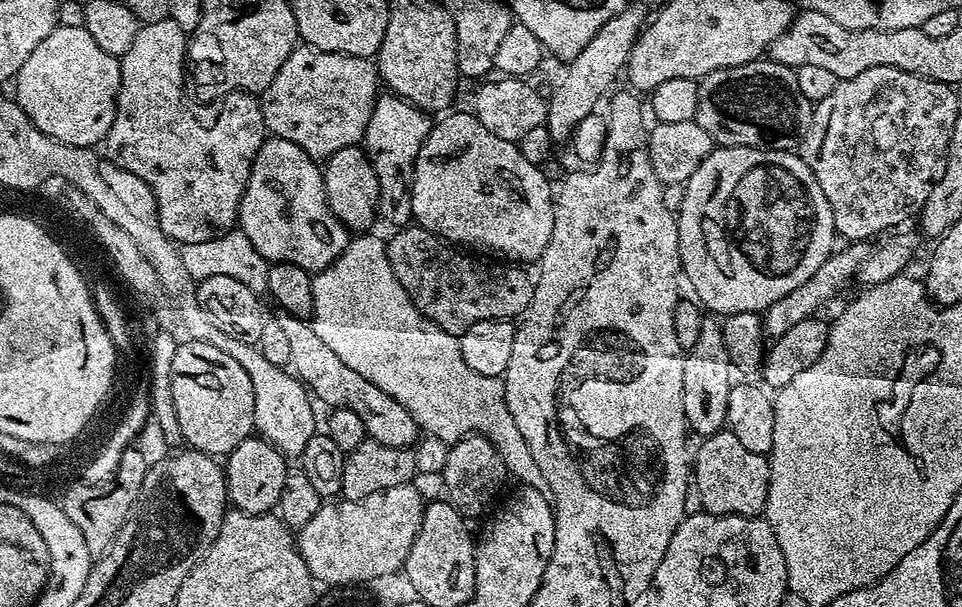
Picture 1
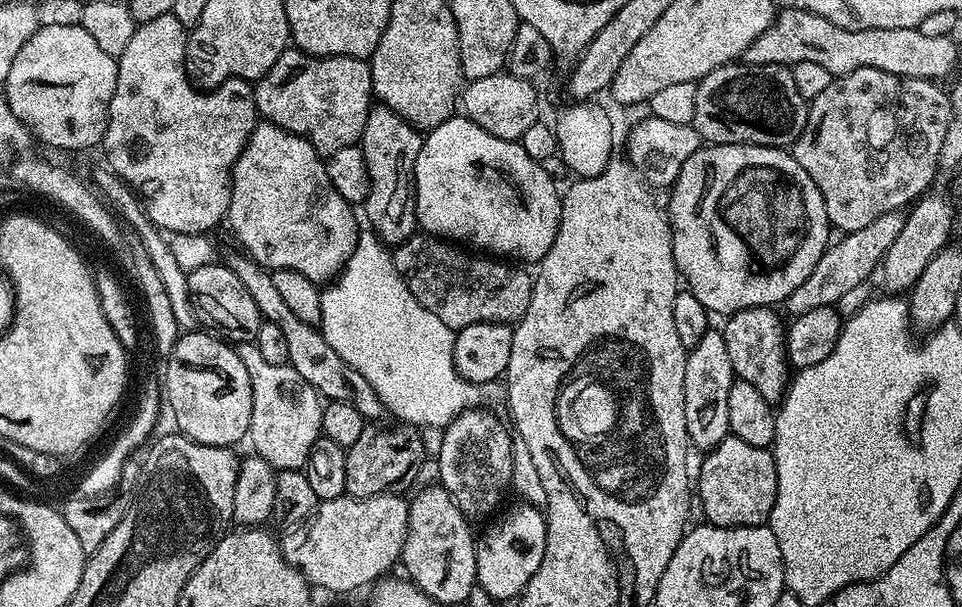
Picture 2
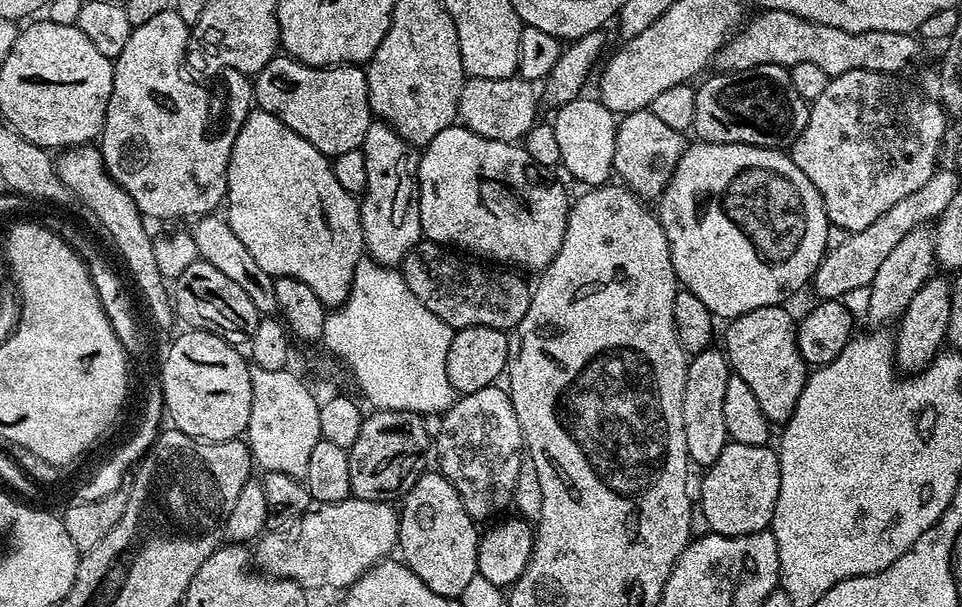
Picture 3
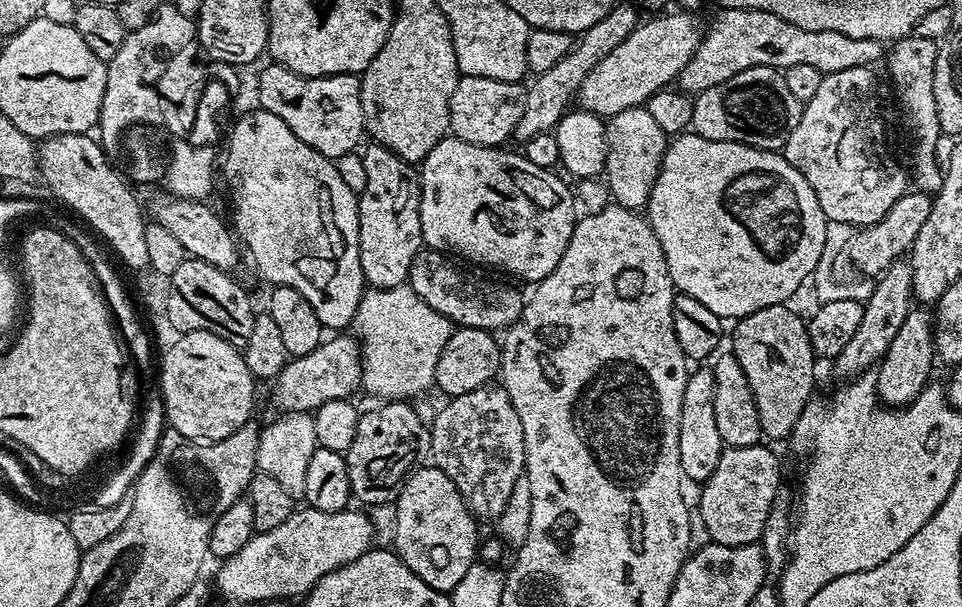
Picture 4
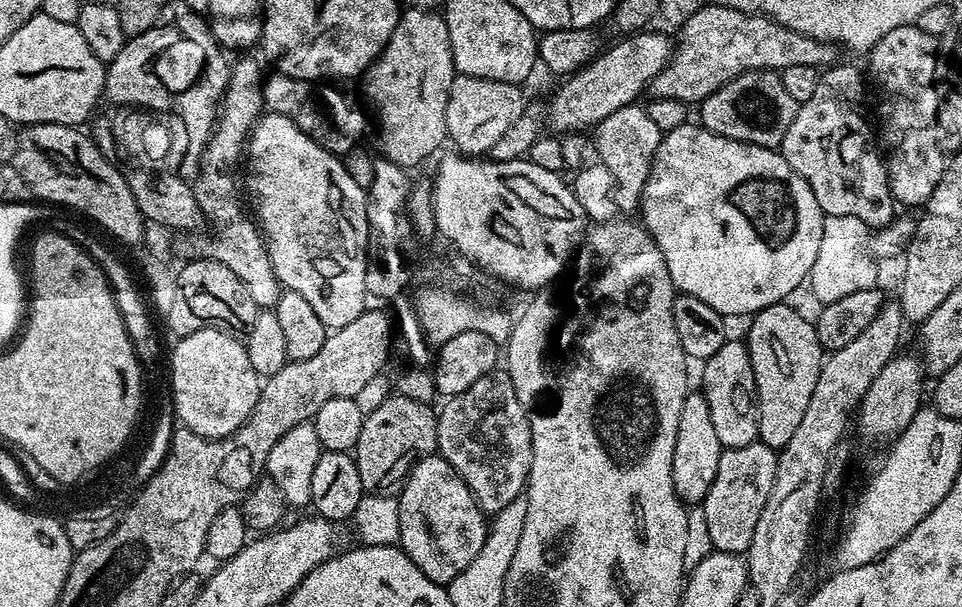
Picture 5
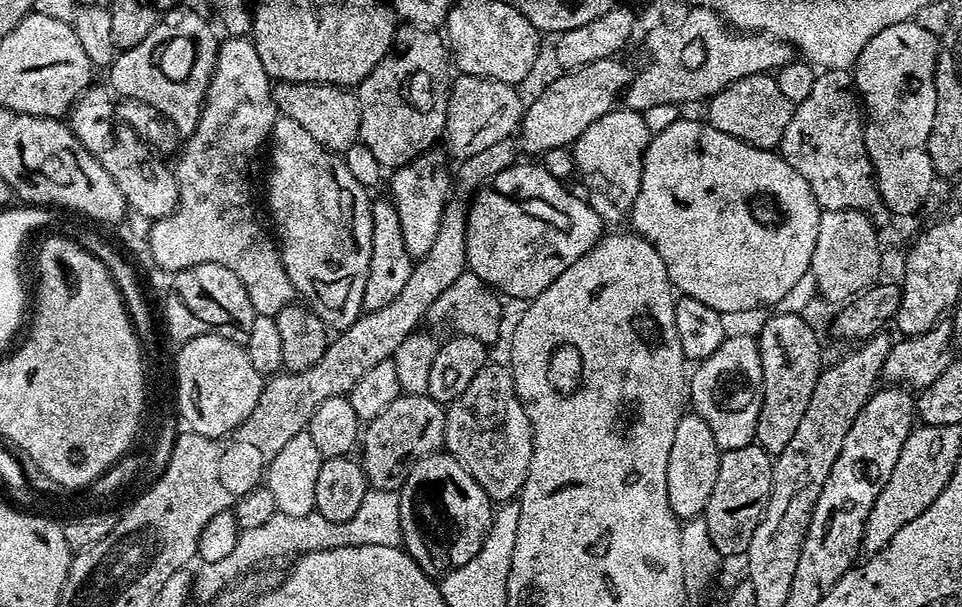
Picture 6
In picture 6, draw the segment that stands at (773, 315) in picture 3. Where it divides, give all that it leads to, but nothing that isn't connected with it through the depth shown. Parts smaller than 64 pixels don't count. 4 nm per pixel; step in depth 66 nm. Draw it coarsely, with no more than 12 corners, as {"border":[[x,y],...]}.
{"border":[[798,313],[760,328],[755,443],[775,458],[798,430],[822,371]]}

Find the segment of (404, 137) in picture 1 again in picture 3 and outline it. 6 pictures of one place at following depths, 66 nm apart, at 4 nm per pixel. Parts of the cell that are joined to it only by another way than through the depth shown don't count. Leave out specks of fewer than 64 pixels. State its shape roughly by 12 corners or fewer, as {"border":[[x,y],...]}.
{"border":[[373,119],[359,201],[367,259],[419,244],[418,152]]}

